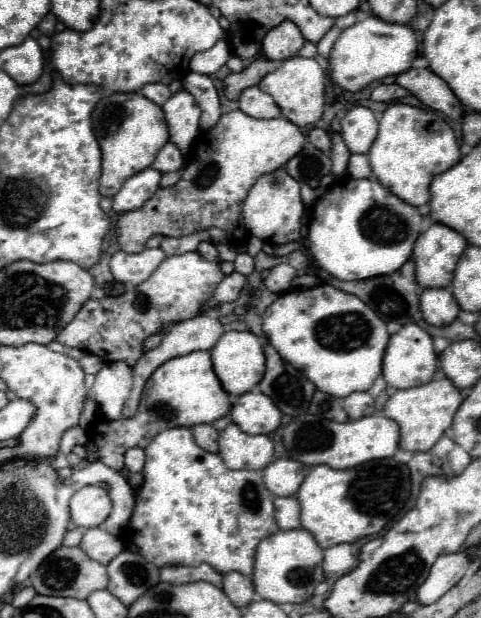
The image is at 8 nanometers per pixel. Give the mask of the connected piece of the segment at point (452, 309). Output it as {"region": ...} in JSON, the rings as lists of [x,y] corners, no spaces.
{"region":[[[427,288],[421,294],[423,320],[431,326],[447,326],[459,314],[459,304],[447,288]]]}

